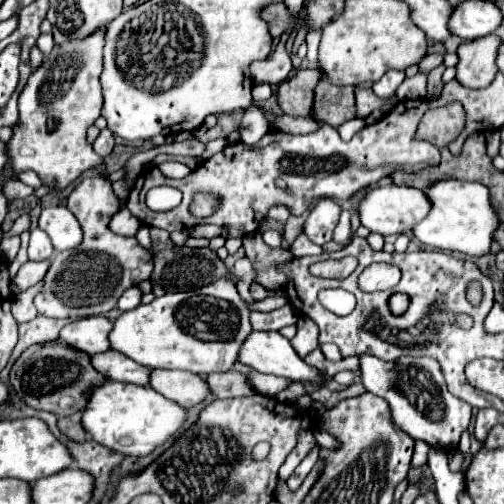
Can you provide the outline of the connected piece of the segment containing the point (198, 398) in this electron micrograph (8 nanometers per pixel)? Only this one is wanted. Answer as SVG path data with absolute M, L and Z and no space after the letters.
M153 370L151 386L165 398L187 408L197 406L211 396L207 380L185 370Z

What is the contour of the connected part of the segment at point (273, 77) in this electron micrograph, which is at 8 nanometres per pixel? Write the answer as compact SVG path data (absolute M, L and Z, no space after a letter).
M287 30L279 41L279 46L275 48L275 52L263 60L263 62L253 62L251 64L251 78L255 84L281 84L285 78L289 78L291 74L291 58L287 54L285 47L286 41L293 30Z

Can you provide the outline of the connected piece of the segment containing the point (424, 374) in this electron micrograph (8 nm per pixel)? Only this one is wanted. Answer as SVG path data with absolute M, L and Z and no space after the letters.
M359 354L359 372L365 390L387 400L397 426L415 440L425 440L433 448L449 448L459 442L461 432L469 426L471 406L449 394L441 364L435 358L401 356L395 362L385 362L369 354Z

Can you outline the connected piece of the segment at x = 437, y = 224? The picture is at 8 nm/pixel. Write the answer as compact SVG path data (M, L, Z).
M447 180L435 182L429 190L425 190L433 202L433 210L429 216L413 228L413 234L419 242L449 250L449 252L463 252L469 256L485 256L491 252L491 244L495 240L495 232L501 226L501 218L491 204L491 194L487 186L477 182L463 182L463 180Z

